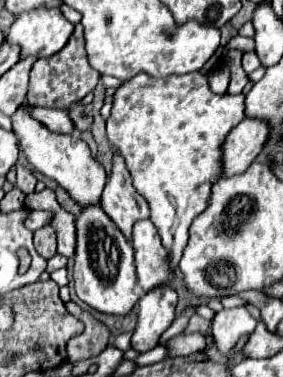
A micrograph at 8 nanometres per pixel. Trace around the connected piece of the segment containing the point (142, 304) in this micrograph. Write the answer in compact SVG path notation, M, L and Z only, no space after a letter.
M172 284L158 286L146 292L138 302L138 326L132 336L132 346L140 352L148 352L158 344L160 334L172 324L174 308L178 302L176 288Z

